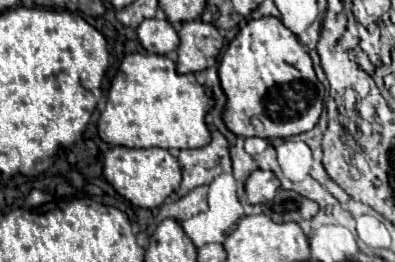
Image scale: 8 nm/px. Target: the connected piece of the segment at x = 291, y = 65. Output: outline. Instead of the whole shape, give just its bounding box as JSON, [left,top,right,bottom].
[218,17,324,137]

